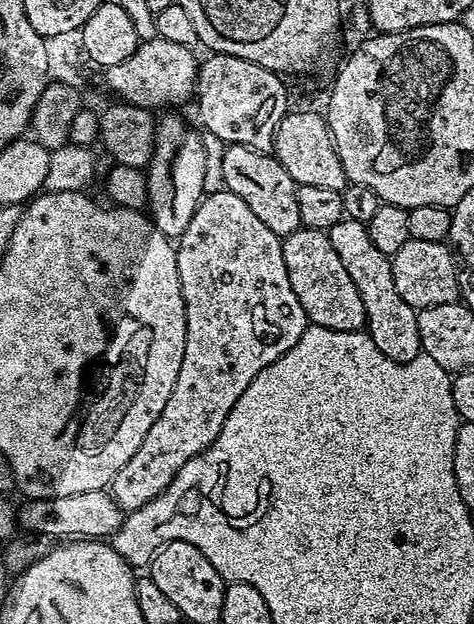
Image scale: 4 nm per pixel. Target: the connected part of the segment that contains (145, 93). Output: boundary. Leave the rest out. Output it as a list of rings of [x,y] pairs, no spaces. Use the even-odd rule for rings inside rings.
[[[157,37],[147,42],[139,41],[136,52],[128,56],[128,60],[120,60],[120,64],[112,64],[101,71],[102,78],[106,81],[106,86],[118,100],[131,102],[134,106],[142,106],[151,112],[158,112],[161,106],[166,108],[178,108],[186,101],[193,99],[198,85],[198,68],[200,65],[199,55],[194,55],[195,51],[184,44],[172,44],[172,40],[164,40]]]

